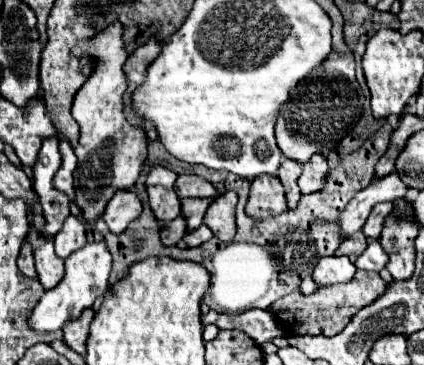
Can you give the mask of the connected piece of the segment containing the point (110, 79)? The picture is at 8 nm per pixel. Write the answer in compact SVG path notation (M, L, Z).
M115 20L103 32L97 32L83 44L77 44L71 54L79 58L87 56L93 62L91 76L73 100L73 118L81 126L81 140L75 148L79 160L75 170L75 204L83 208L85 220L93 226L111 196L119 188L127 190L137 182L147 158L147 134L141 126L131 126L123 112L123 94L127 90L127 74L123 66L131 56L123 40L123 24Z

